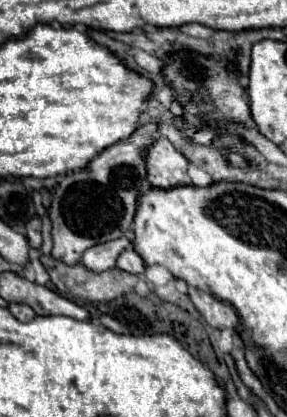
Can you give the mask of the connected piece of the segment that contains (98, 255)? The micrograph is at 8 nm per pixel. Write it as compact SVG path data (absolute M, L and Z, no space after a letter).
M120 237L114 241L102 243L102 245L94 245L84 253L82 263L86 265L86 269L96 271L96 273L112 269L112 267L116 267L118 253L126 251L130 245L132 245L132 239L128 239L128 237Z

